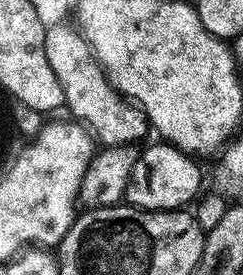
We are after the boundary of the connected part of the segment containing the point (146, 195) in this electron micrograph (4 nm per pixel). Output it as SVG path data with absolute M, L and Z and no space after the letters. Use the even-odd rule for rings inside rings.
M157 142L151 148L142 148L136 166L132 166L130 181L126 187L125 203L146 212L172 212L185 209L199 199L202 188L202 172L195 157L181 152L173 144Z

